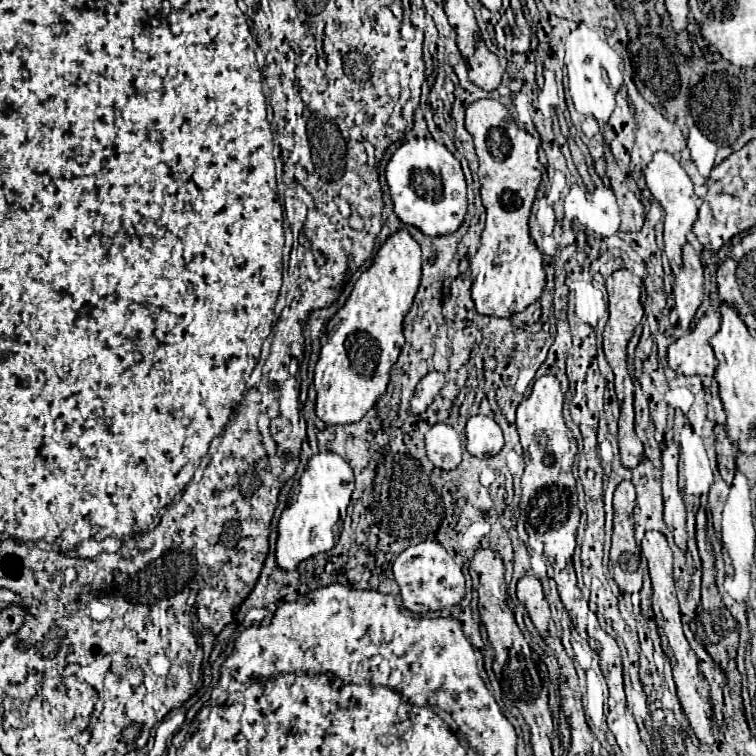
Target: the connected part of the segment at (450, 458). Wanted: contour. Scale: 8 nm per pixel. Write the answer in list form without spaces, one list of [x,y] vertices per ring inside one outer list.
[[[435,424],[425,434],[425,452],[441,470],[455,470],[461,462],[461,438],[449,424]]]

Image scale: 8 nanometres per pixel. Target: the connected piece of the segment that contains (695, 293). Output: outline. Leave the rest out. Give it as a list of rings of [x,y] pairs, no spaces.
[[[691,244],[683,246],[683,266],[681,266],[681,272],[675,276],[673,296],[675,296],[675,310],[679,314],[679,326],[687,330],[705,296],[703,264]]]

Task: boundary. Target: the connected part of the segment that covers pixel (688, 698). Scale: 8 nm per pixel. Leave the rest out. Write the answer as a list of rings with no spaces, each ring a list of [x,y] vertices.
[[[647,532],[643,542],[641,542],[641,550],[649,562],[649,575],[653,582],[652,609],[655,614],[655,620],[658,626],[658,632],[661,640],[663,652],[669,656],[671,660],[671,668],[673,668],[673,680],[677,686],[677,694],[683,706],[683,712],[695,732],[695,736],[699,738],[701,744],[713,744],[713,732],[711,732],[711,722],[713,722],[713,710],[711,710],[711,702],[707,700],[707,696],[701,694],[701,688],[707,685],[699,664],[695,660],[695,652],[691,652],[691,646],[683,634],[681,628],[681,612],[679,612],[679,602],[675,596],[675,584],[673,584],[673,552],[667,544],[667,538],[661,532]]]

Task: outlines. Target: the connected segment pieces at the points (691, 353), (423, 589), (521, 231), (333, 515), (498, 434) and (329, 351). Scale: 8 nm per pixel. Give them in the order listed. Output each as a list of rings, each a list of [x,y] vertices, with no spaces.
[[[717,310],[707,312],[687,336],[669,346],[669,366],[685,376],[713,376],[717,370],[717,358],[709,340],[719,332],[719,326],[721,314]]]
[[[421,542],[403,550],[393,562],[393,576],[401,588],[403,606],[415,614],[427,614],[459,604],[465,596],[465,578],[461,566],[437,542]]]
[[[483,98],[467,106],[465,128],[473,136],[479,158],[481,198],[487,208],[487,222],[481,234],[481,246],[471,260],[473,288],[471,296],[479,314],[511,318],[533,304],[545,286],[543,254],[529,236],[529,214],[537,186],[543,176],[537,150],[539,140],[519,128],[509,110],[493,98]]]
[[[333,452],[315,454],[309,460],[303,476],[289,494],[289,502],[279,518],[275,562],[283,570],[295,570],[303,560],[319,552],[327,552],[337,544],[345,510],[353,492],[351,466]]]
[[[471,416],[465,426],[465,436],[467,452],[477,458],[495,456],[503,448],[503,432],[489,416]]]
[[[399,230],[379,248],[375,262],[361,274],[349,300],[329,320],[321,336],[321,354],[315,366],[315,410],[325,424],[359,422],[385,394],[391,366],[405,344],[403,318],[409,314],[419,280],[421,248],[407,230]]]

